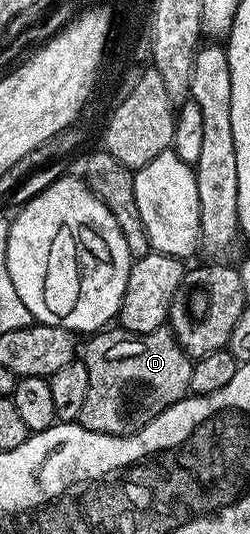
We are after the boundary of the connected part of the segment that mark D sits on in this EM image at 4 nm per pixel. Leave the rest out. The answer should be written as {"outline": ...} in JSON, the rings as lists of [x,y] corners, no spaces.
{"outline":[[[164,325],[158,327],[153,333],[145,333],[138,335],[132,331],[124,331],[122,329],[104,329],[102,331],[94,332],[90,336],[91,339],[87,343],[87,348],[82,348],[81,358],[85,369],[89,369],[89,393],[85,393],[85,405],[81,405],[81,413],[78,417],[78,423],[85,429],[89,429],[93,433],[105,433],[106,435],[131,435],[135,431],[140,431],[145,425],[149,425],[149,421],[153,421],[153,417],[157,417],[161,413],[165,413],[165,409],[169,409],[177,401],[186,399],[189,394],[189,373],[191,372],[191,364],[193,362],[191,356],[183,351],[183,346],[179,344],[175,334],[172,333],[170,326]]]}

